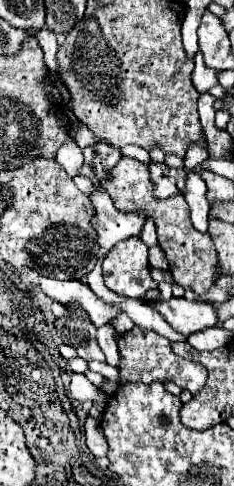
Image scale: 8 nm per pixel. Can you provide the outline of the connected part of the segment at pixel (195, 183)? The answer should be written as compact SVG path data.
M188 174L184 198L192 210L192 224L200 232L208 230L208 210L210 202L206 200L206 184L198 174Z

